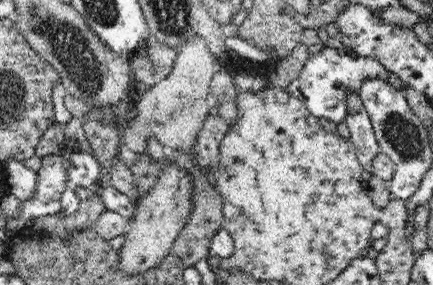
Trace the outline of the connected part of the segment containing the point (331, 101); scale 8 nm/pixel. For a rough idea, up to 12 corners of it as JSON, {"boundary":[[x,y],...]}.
{"boundary":[[327,47],[288,88],[317,119],[347,119],[349,96],[388,83],[373,59]]}

